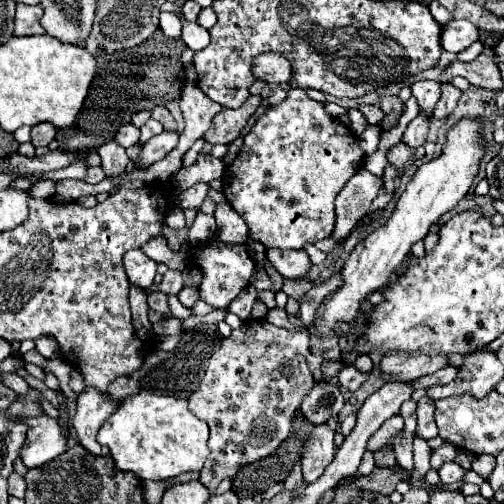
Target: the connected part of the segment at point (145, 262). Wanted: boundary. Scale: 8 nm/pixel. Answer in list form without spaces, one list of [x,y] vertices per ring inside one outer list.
[[[132,249],[124,253],[124,271],[132,285],[146,289],[154,281],[156,263],[150,257],[146,257],[140,249]]]

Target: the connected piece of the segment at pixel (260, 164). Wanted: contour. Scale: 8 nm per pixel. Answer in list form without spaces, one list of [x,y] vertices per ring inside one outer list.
[[[288,89],[286,93],[288,93],[288,95],[286,95],[286,99],[284,99],[280,105],[270,107],[270,109],[256,121],[256,125],[252,127],[252,131],[244,137],[244,145],[242,145],[242,149],[238,151],[236,159],[234,159],[230,165],[226,165],[224,175],[222,175],[222,181],[224,181],[224,189],[222,189],[222,191],[224,191],[226,199],[228,199],[228,203],[230,203],[230,205],[236,209],[236,213],[246,221],[246,225],[248,225],[248,235],[250,235],[252,239],[260,241],[266,249],[272,249],[272,247],[274,247],[274,249],[302,249],[306,243],[316,243],[316,241],[320,241],[320,239],[326,239],[326,237],[332,233],[332,229],[334,229],[334,219],[336,219],[336,215],[334,215],[334,199],[336,199],[336,195],[344,189],[344,185],[348,183],[348,179],[360,169],[360,161],[364,163],[364,151],[362,151],[362,147],[360,147],[358,137],[354,135],[354,131],[352,131],[350,127],[340,125],[338,119],[332,117],[332,115],[328,115],[322,103],[312,101],[312,99],[306,95],[304,89]]]

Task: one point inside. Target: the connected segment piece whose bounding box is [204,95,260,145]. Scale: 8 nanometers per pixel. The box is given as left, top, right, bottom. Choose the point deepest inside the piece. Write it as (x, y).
(227, 125)

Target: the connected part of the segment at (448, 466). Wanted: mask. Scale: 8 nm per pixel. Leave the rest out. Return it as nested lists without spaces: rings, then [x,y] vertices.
[[[452,461],[452,463],[444,463],[438,469],[438,475],[440,475],[440,483],[456,483],[456,481],[462,481],[464,469]]]

